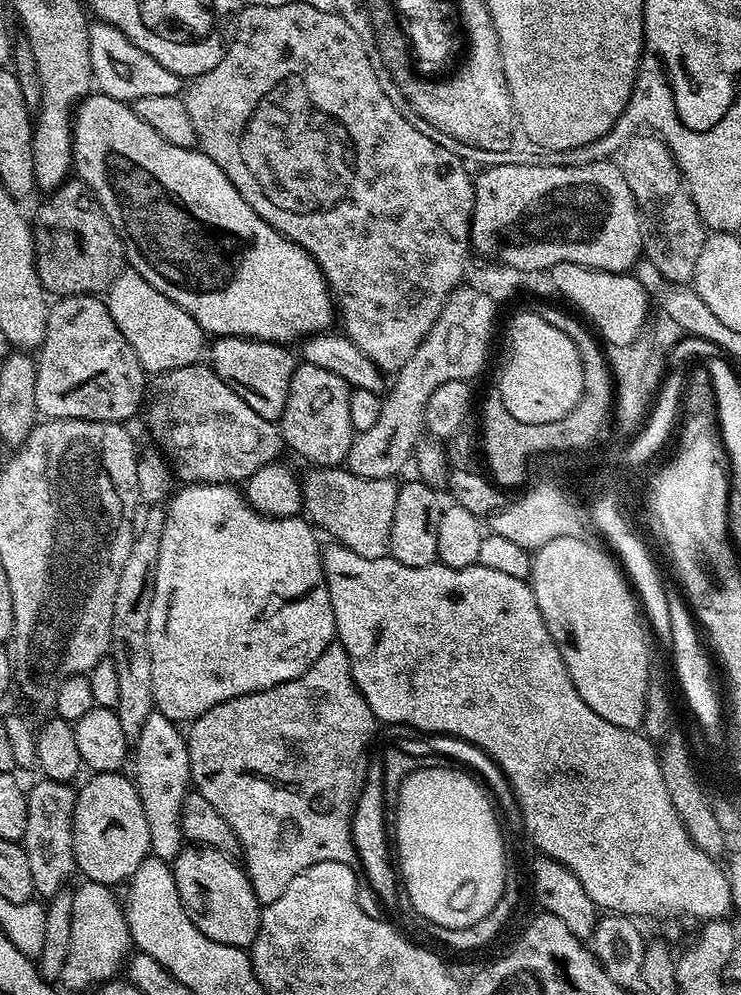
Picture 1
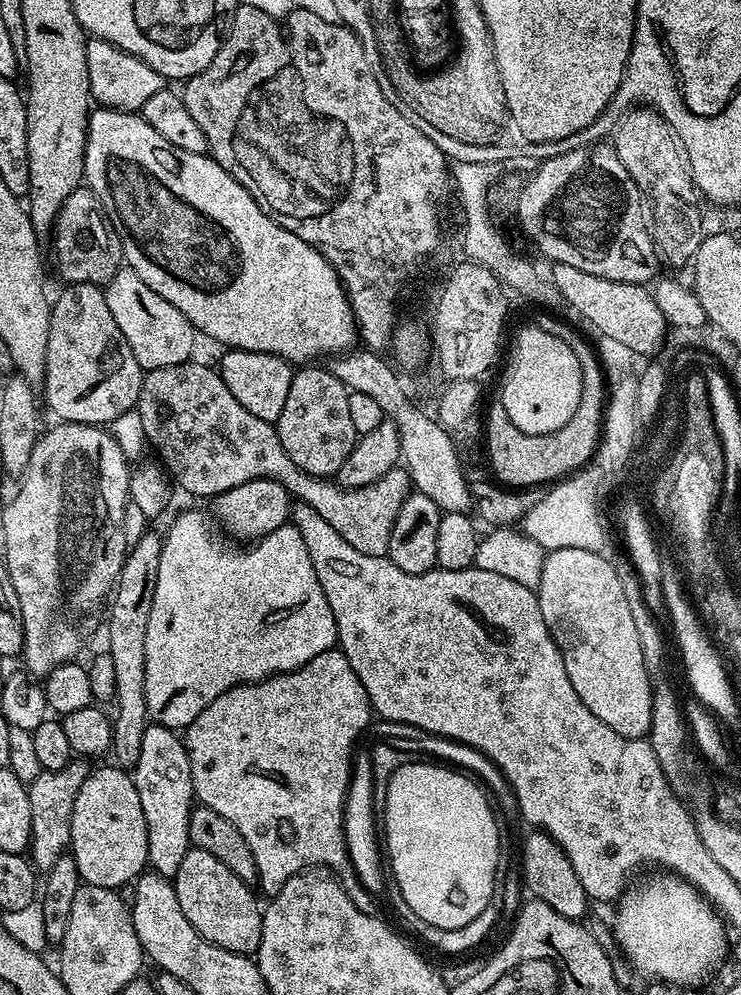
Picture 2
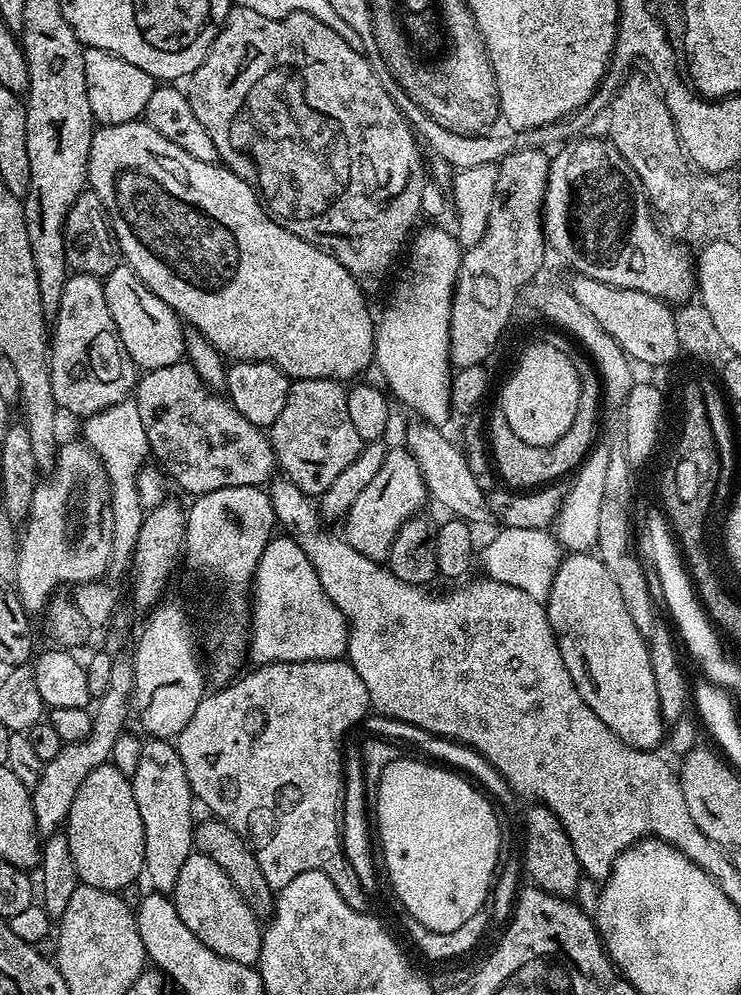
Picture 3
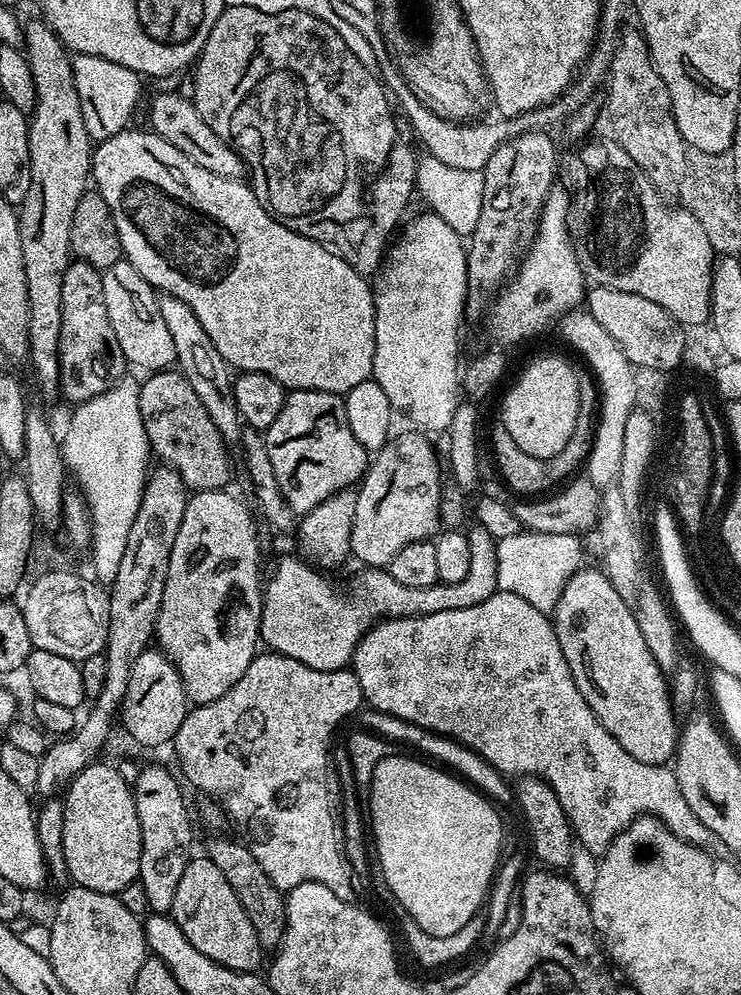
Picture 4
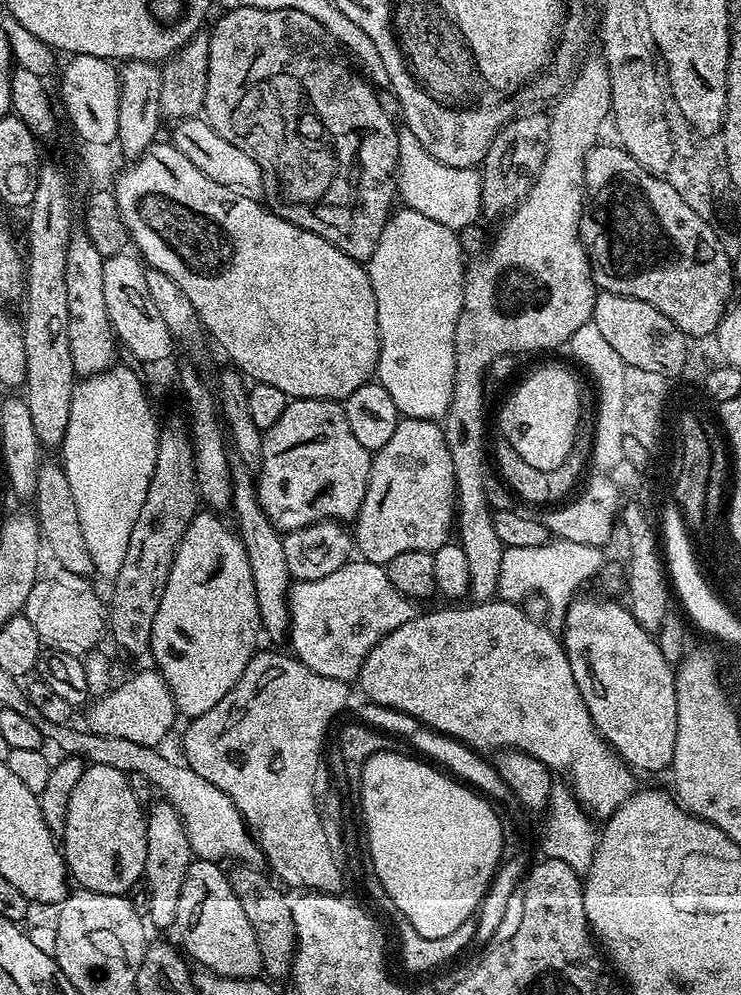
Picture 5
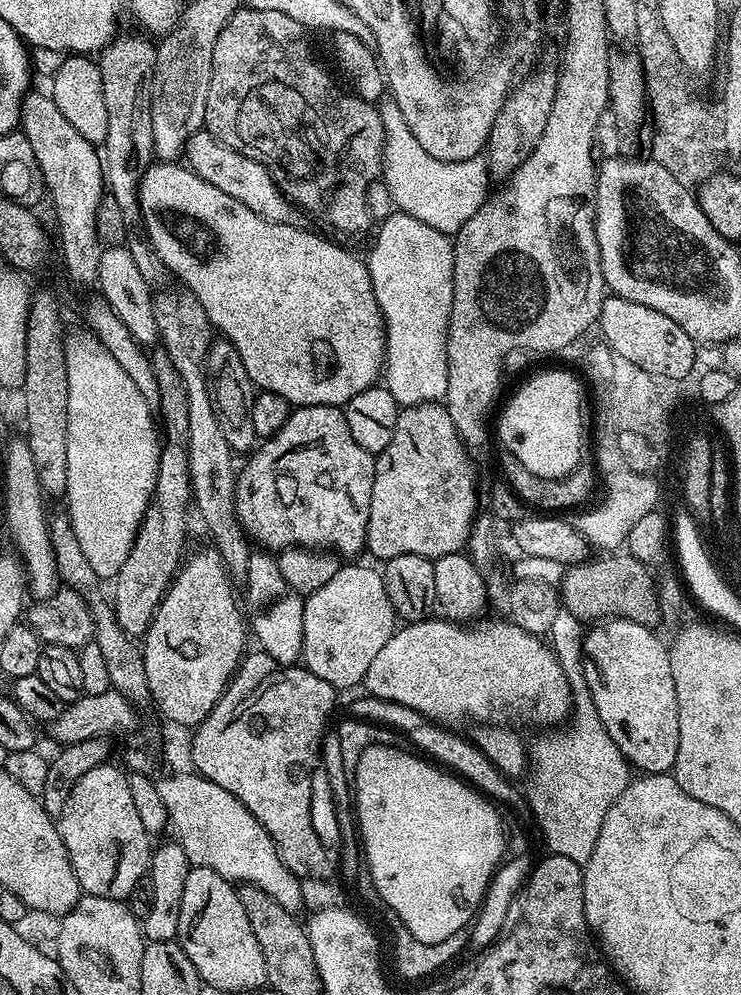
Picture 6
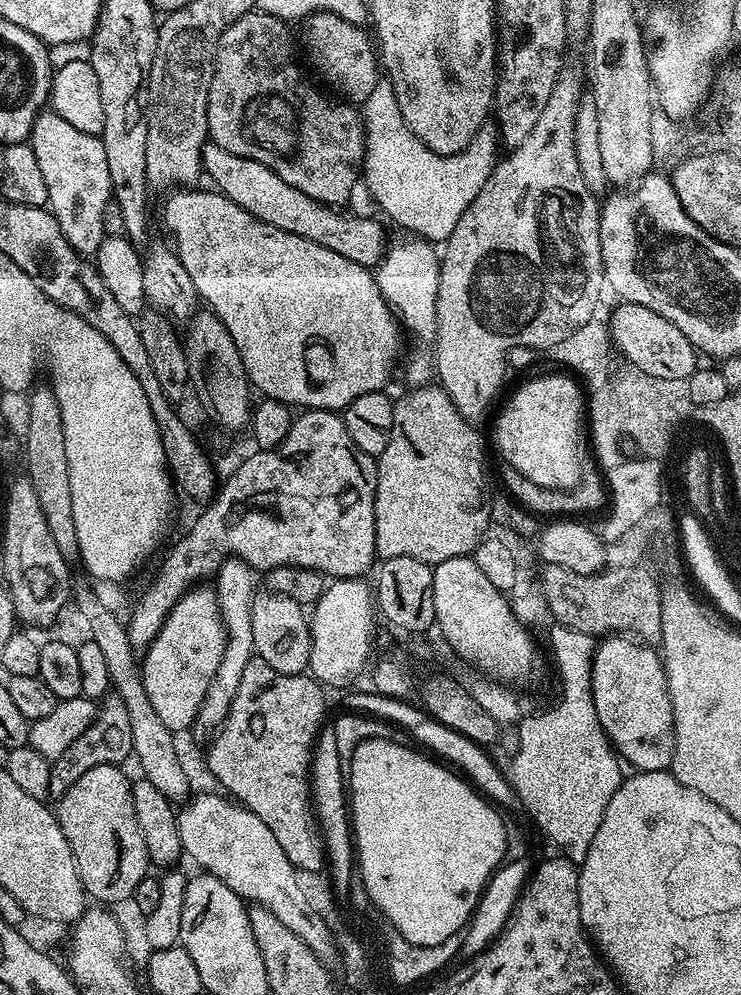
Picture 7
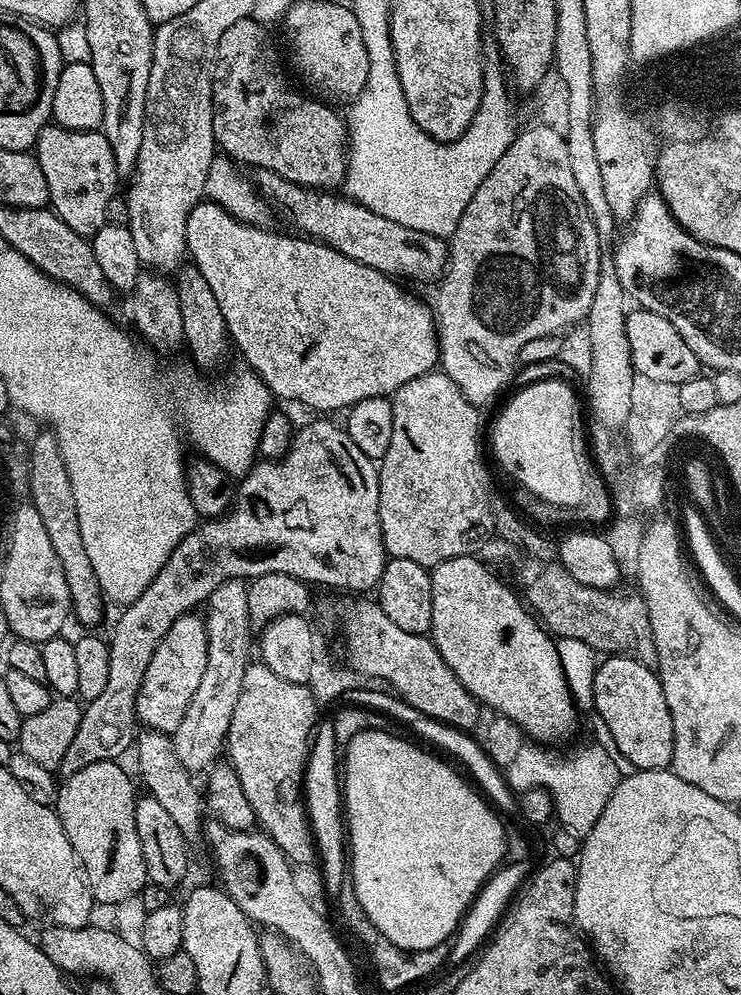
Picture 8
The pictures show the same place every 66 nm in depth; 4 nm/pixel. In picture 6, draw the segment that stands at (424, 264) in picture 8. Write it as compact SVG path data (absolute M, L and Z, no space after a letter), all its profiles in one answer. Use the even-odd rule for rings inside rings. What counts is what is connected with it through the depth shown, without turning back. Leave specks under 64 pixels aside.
M201 130L193 134L188 139L188 144L184 148L187 167L191 168L198 178L210 182L210 186L218 186L218 190L230 194L230 198L238 198L242 206L250 206L254 214L266 218L275 224L294 224L299 225L302 219L302 213L283 192L276 183L272 181L272 176L254 158L246 158L238 150L226 146L214 134L206 130Z

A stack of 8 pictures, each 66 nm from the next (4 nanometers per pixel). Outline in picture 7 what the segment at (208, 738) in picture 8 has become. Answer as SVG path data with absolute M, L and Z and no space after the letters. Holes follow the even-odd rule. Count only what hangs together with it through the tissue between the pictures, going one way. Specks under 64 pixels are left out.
M226 558L214 577L214 591L220 617L228 635L226 650L222 654L222 662L218 666L218 674L210 682L210 690L206 690L206 698L202 698L202 706L196 715L194 728L201 732L205 738L211 737L220 723L226 718L230 710L230 702L234 702L234 694L238 694L238 682L242 682L242 670L246 670L246 662L253 658L254 635L251 611L258 593L256 587L257 577L254 570L246 562L235 558Z

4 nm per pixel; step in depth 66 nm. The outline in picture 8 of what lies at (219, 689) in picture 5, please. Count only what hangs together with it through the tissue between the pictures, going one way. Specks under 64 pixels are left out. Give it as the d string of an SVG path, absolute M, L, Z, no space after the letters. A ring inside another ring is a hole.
M196 614L179 616L170 630L166 630L166 638L158 642L158 650L154 650L154 658L150 658L150 666L146 666L144 681L138 690L136 719L145 729L167 734L178 730L182 718L186 718L186 706L190 706L190 698L194 698L202 674L206 674L207 653L208 635L203 619Z

